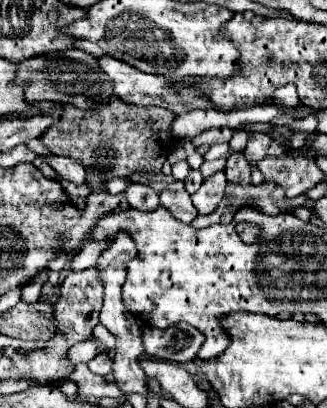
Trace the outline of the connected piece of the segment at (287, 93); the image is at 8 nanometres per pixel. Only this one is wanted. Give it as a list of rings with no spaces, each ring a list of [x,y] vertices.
[[[287,84],[278,88],[274,92],[272,99],[277,106],[296,107],[300,104],[300,99],[294,84]]]

